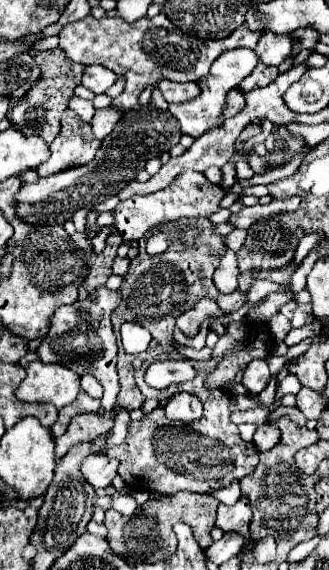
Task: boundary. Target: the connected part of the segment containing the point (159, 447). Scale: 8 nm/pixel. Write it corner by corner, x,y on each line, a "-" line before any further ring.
214,360
208,364
192,362
196,368
194,380
180,384
183,391
198,396
204,402
204,416
196,422
172,422
164,416
164,408
156,408
140,422
130,422
128,436
120,446
106,450
120,460
118,474
130,490
146,490
152,494
176,494
180,490
210,494
244,476
258,466
258,450
252,442
240,438
238,426
230,420
230,394
220,388
206,388
206,378
214,370

